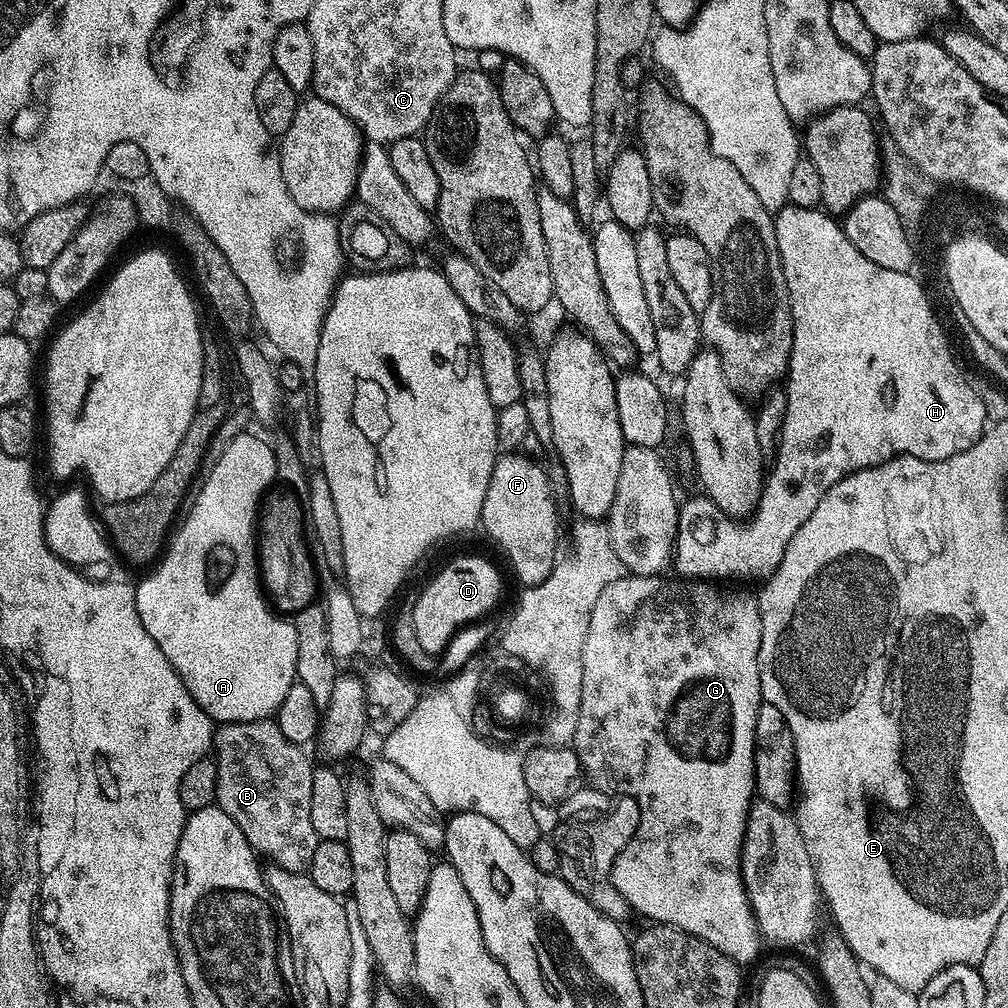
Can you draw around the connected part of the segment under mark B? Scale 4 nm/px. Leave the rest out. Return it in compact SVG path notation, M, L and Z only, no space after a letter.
M275 719L255 720L254 722L242 722L241 724L220 724L214 732L214 759L216 761L216 769L218 770L218 790L216 791L216 804L226 814L230 814L230 818L234 818L234 822L238 826L238 830L242 830L242 834L246 838L246 842L250 842L252 851L261 857L269 856L271 863L277 868L285 868L291 872L304 872L308 868L311 859L314 856L315 847L320 842L320 837L316 835L314 830L314 821L310 818L310 790L314 786L314 778L312 770L313 761L308 761L308 756L303 747L294 742L290 742L282 735L282 730L278 730Z

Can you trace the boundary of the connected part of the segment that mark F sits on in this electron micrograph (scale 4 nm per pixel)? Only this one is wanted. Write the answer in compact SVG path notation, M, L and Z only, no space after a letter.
M504 454L497 459L494 470L490 474L490 486L486 486L486 498L480 511L482 528L488 531L488 536L508 555L516 576L521 585L531 586L542 582L556 565L556 500L552 497L554 485L549 473L539 468L533 457L523 454Z

